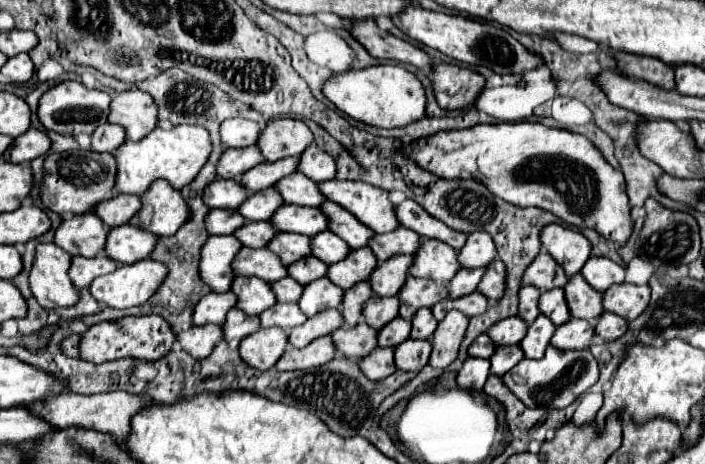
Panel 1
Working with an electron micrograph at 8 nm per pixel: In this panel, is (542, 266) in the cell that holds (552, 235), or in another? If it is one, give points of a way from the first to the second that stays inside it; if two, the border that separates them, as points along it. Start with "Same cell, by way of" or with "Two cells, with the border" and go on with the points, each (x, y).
Two cells, with the border (542, 250), (548, 252), (562, 266), (566, 276), (569, 277)

